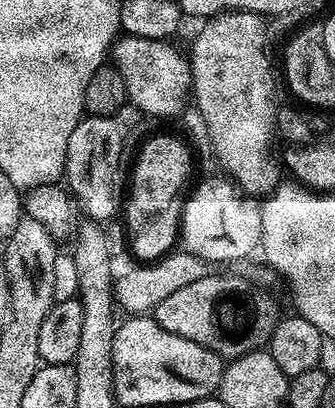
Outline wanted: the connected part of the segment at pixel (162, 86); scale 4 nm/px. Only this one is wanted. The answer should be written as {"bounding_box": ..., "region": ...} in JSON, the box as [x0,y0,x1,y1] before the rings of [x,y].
{"bounding_box":[111,37,193,118],"region":[[[118,37],[111,47],[111,65],[119,72],[125,85],[125,97],[132,105],[136,106],[142,115],[154,114],[157,118],[173,118],[185,110],[185,105],[190,105],[191,91],[193,89],[193,67],[190,59],[185,58],[173,47],[172,41],[160,38],[147,40],[146,38]]]}

